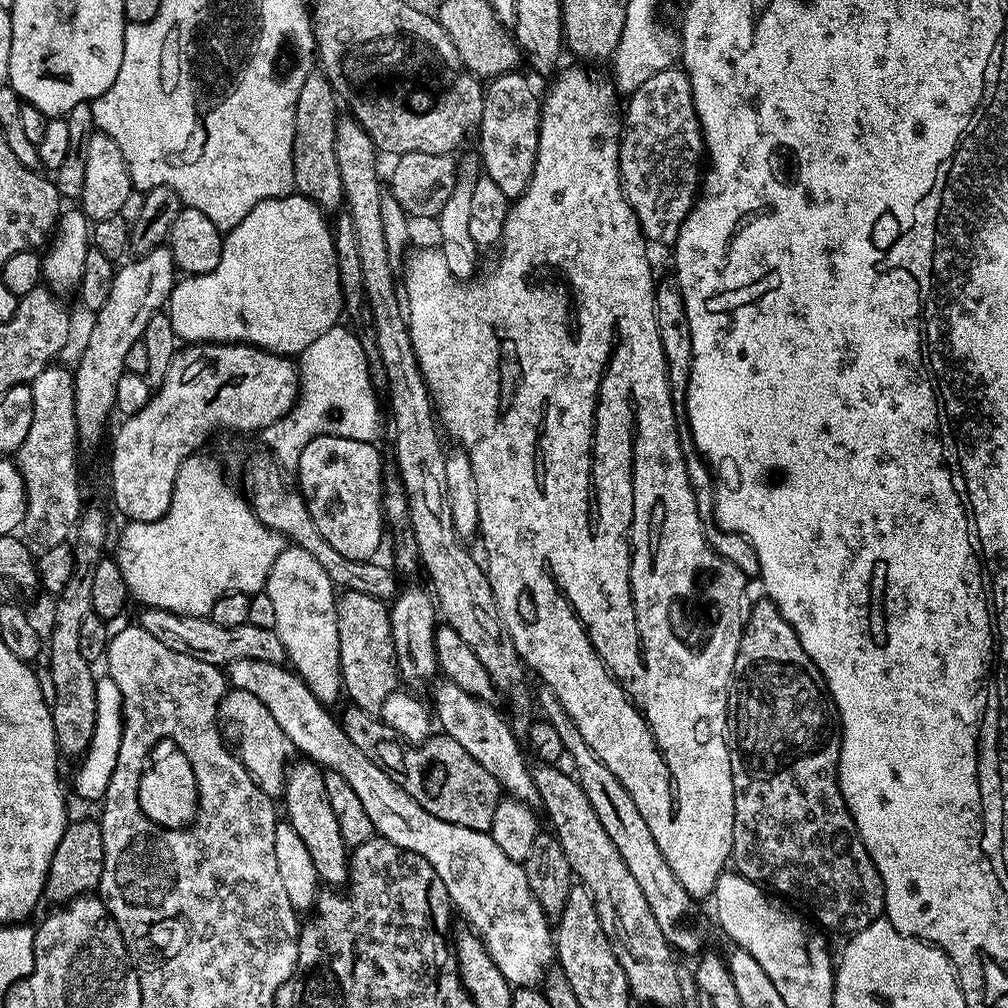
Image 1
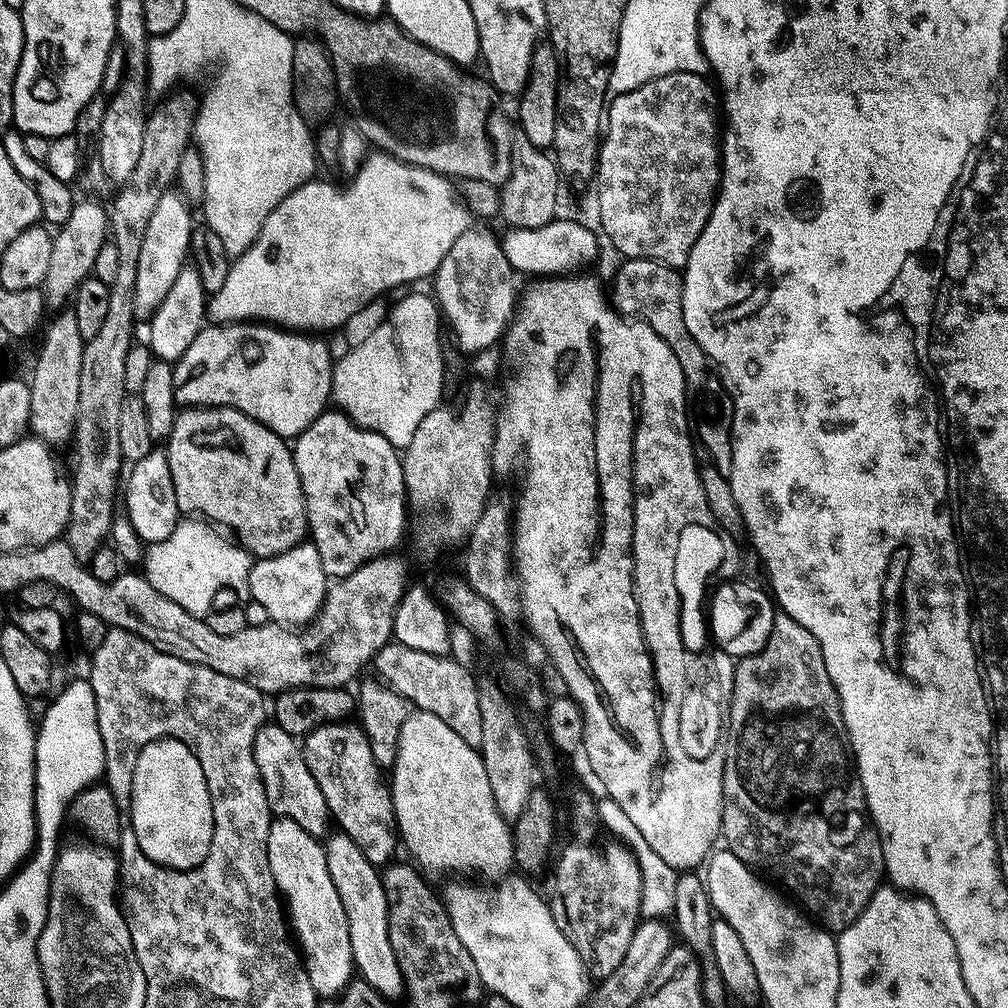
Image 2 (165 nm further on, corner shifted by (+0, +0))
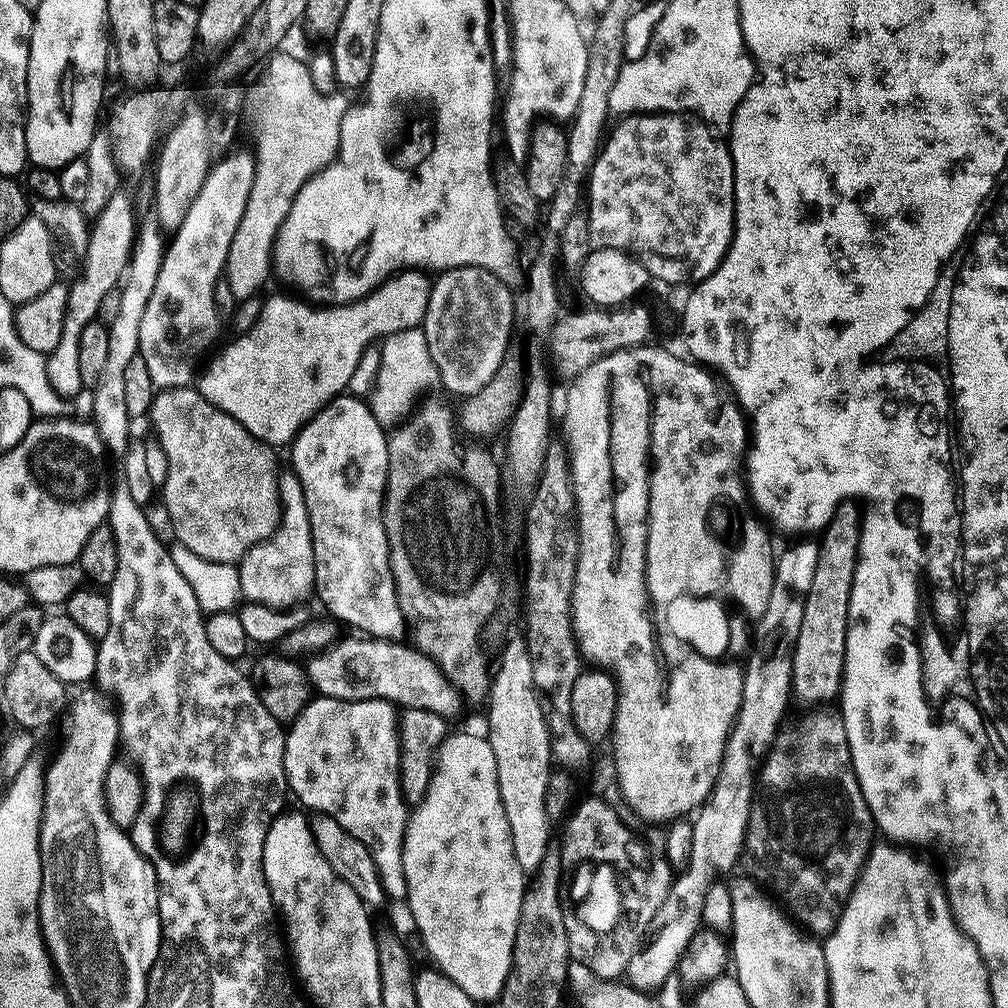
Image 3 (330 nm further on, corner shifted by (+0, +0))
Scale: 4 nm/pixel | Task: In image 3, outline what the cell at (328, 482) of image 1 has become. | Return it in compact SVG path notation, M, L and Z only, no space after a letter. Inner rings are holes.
M341 394L328 403L321 412L317 412L300 429L296 439L290 445L290 451L292 451L292 464L290 464L290 468L291 471L296 473L297 478L300 479L302 494L304 495L304 505L310 518L312 545L314 546L314 574L316 575L315 599L318 598L324 603L324 608L328 611L325 613L329 617L335 618L340 622L345 620L346 623L360 631L357 633L367 634L369 637L378 640L403 641L405 639L404 624L406 625L406 617L403 609L400 608L400 599L396 595L396 583L392 580L392 571L388 561L388 539L384 529L384 487L388 477L388 436L386 435L385 425L378 423L374 418L371 407L361 397Z

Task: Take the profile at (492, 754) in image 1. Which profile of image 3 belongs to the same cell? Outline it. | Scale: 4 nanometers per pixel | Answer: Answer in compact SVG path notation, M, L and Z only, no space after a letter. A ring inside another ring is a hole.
M375 638L339 639L327 650L313 655L306 664L311 687L321 696L335 700L386 700L393 706L425 708L445 718L460 712L460 689L434 661L407 643Z

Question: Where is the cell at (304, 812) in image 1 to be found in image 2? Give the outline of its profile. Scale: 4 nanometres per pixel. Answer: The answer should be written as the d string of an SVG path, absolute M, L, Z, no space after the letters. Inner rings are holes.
M339 830L333 831L331 835L323 841L324 853L326 854L326 870L330 870L330 879L334 882L334 890L338 890L338 898L342 898L342 910L346 910L346 926L350 926L350 950L352 951L352 963L355 971L358 973L359 979L368 983L368 985L377 992L379 996L384 997L389 1002L395 1002L396 999L405 995L404 979L402 978L402 970L398 966L398 958L394 954L394 946L390 946L390 918L388 917L388 903L386 902L386 890L381 873L378 871L377 865L370 862L370 858L366 858L366 854L362 854L362 850L358 850L358 845L354 843L354 838L350 838L346 833Z

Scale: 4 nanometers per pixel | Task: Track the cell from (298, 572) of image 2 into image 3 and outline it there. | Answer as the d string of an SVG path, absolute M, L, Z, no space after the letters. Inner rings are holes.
M291 470L281 471L280 478L280 524L269 540L255 544L239 561L240 591L245 601L265 604L267 608L292 610L313 595L316 586L314 574L314 546L310 518L304 505L300 479Z

